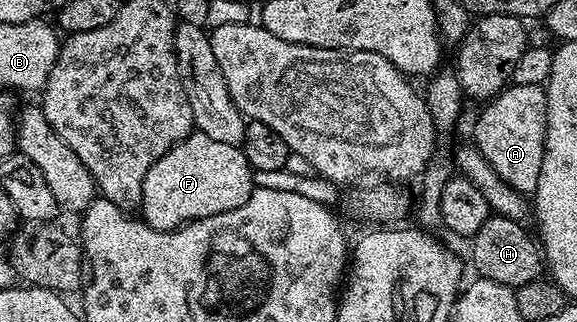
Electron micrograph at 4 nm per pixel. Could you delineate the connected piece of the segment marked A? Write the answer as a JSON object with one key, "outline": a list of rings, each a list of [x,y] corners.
{"outline":[[[508,84],[497,96],[491,98],[482,106],[479,118],[475,121],[475,148],[485,155],[485,159],[497,171],[497,175],[509,187],[513,187],[524,195],[534,194],[537,179],[541,179],[541,163],[543,162],[543,148],[547,138],[547,90],[543,85]]]}

